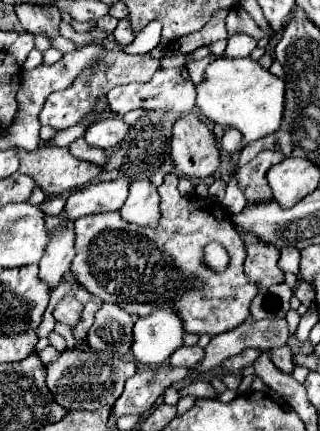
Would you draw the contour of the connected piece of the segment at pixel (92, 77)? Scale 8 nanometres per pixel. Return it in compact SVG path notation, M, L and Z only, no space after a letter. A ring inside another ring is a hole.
M104 49L98 57L98 61L84 69L82 75L64 91L52 93L46 103L44 109L40 113L40 123L42 125L50 125L54 129L66 129L66 127L74 127L78 125L86 115L94 113L98 109L98 101L100 97L104 97L108 93L108 89L112 89L112 85L120 85L120 83L132 83L132 81L150 81L152 75L160 69L160 59L150 57L150 53L144 55L130 55L124 51L112 51L112 49Z

